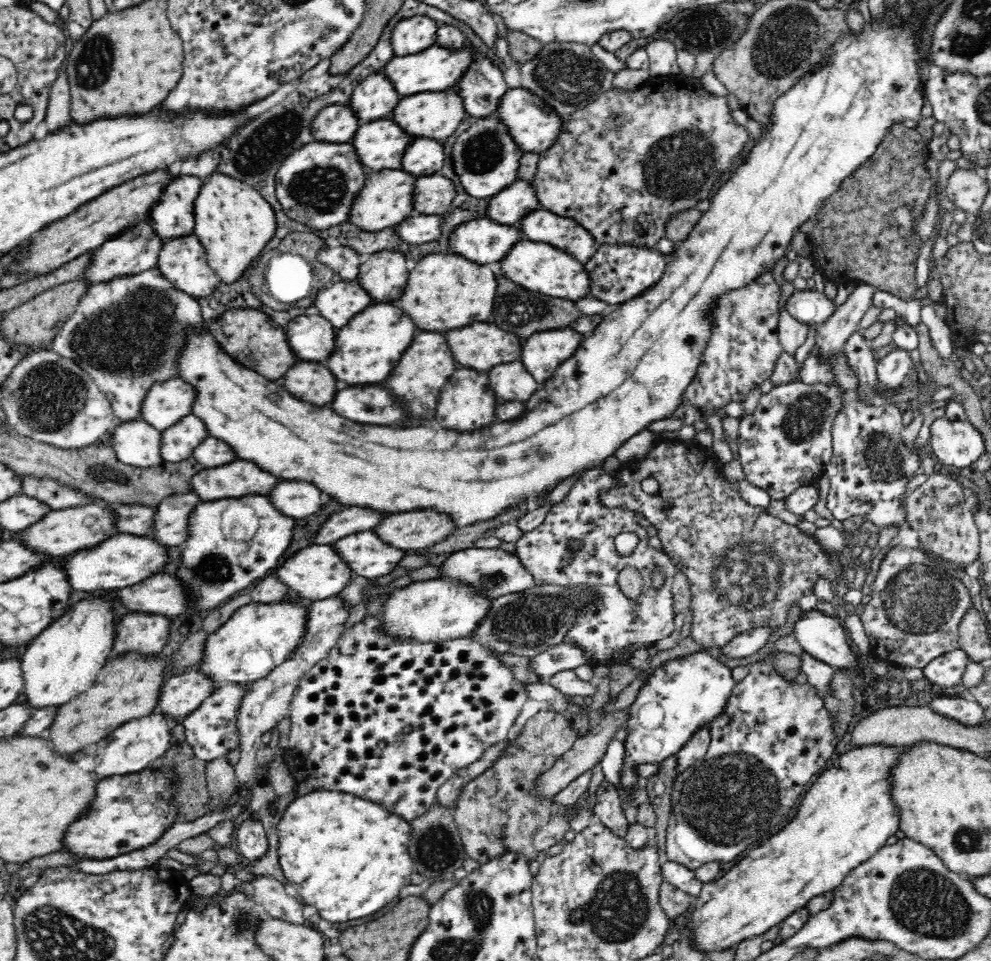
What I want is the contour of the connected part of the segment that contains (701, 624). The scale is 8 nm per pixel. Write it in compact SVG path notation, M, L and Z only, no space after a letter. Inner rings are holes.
M657 438L654 446L644 458L640 460L628 460L628 462L621 462L618 472L615 476L615 485L610 490L602 491L598 495L598 504L604 508L626 508L634 513L642 514L646 520L649 520L651 524L658 530L657 536L661 540L661 551L671 560L671 563L678 568L679 572L684 574L689 582L691 590L691 608L692 608L692 622L690 622L690 639L697 643L705 651L713 652L716 648L722 648L726 646L730 640L738 637L740 634L756 628L766 629L778 629L783 627L788 620L788 612L792 610L792 606L796 602L800 602L802 596L806 596L808 592L814 591L818 580L825 580L829 582L832 587L836 586L836 582L842 578L842 558L838 555L832 555L815 535L810 536L806 532L802 532L798 525L788 524L776 516L772 516L768 512L767 507L756 506L750 504L741 495L741 490L738 489L738 481L728 480L722 476L722 468L720 469L720 462L718 462L716 452L712 448L706 448L706 446L700 446L698 442L693 441L672 441L659 440ZM646 478L655 478L658 482L659 488L653 494L648 494L642 490L642 482Z

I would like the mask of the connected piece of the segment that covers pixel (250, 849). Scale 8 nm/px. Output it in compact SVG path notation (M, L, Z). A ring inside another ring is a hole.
M246 820L236 830L236 848L250 862L264 858L268 854L268 837L259 820Z

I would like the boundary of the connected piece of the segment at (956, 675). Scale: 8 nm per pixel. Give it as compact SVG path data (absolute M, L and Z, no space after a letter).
M957 649L930 661L924 666L923 674L937 690L954 687L961 683L964 669L969 662L968 654Z

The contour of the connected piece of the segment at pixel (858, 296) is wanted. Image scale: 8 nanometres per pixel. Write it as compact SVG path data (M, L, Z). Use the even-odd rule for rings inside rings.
M862 284L855 287L848 296L846 302L838 306L836 312L830 315L824 322L814 325L814 346L810 354L804 358L802 368L798 372L798 380L804 384L825 384L826 386L838 386L834 363L832 358L843 352L846 339L858 328L864 312L874 304L874 292L878 290L876 285Z

